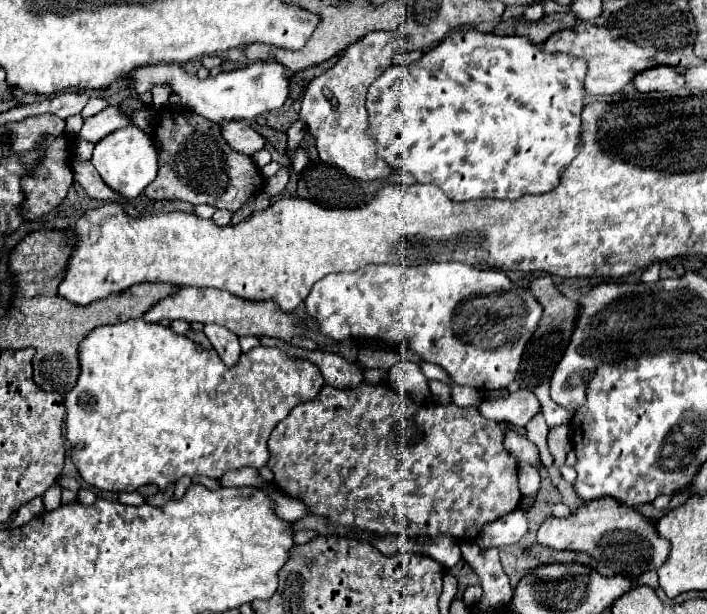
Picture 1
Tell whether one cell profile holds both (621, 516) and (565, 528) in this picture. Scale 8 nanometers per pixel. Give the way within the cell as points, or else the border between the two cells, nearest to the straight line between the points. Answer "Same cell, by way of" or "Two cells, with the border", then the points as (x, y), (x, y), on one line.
Same cell, by way of (594, 532)

